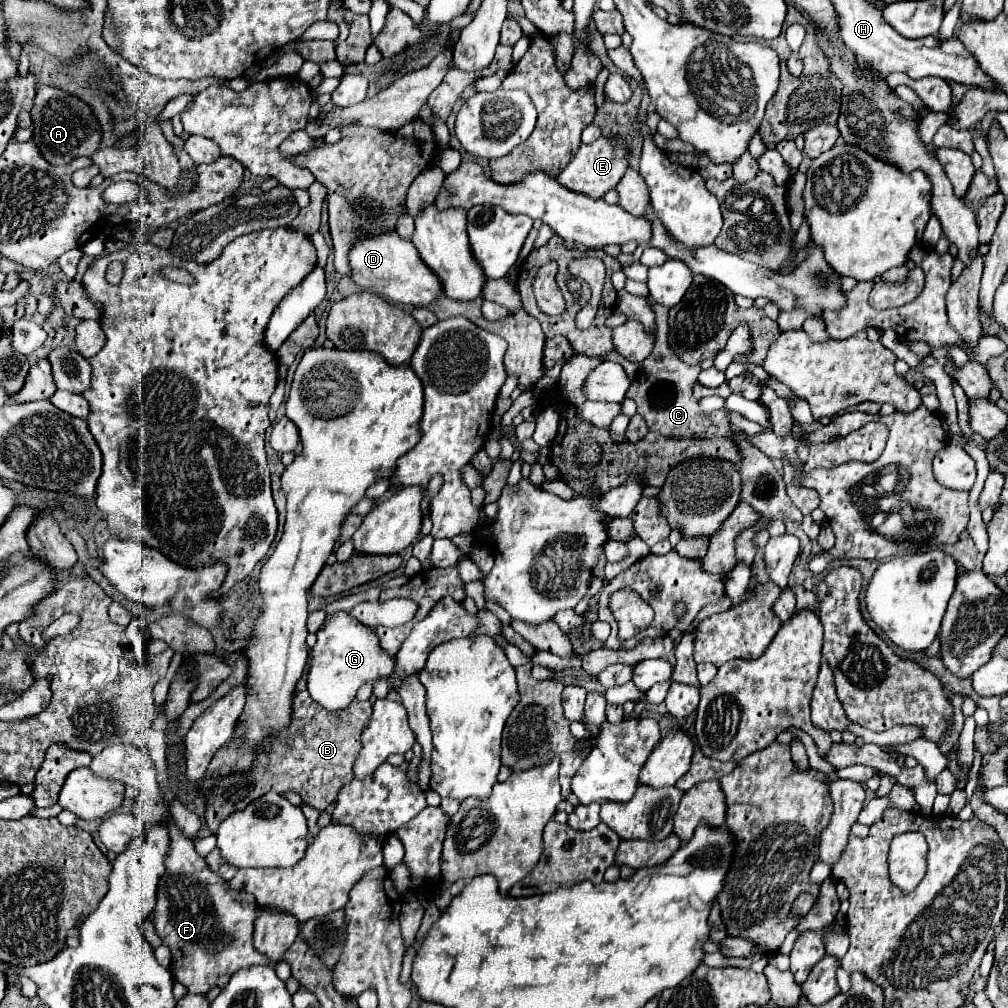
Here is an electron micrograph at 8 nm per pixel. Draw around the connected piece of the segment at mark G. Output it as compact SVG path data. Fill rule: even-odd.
M337 612L325 618L325 624L317 632L317 644L311 650L311 670L307 690L311 698L327 710L343 710L347 708L359 686L365 682L373 684L379 678L389 678L395 666L395 658L387 658L379 650L379 638L375 638L373 630L367 630L355 622L347 612Z

